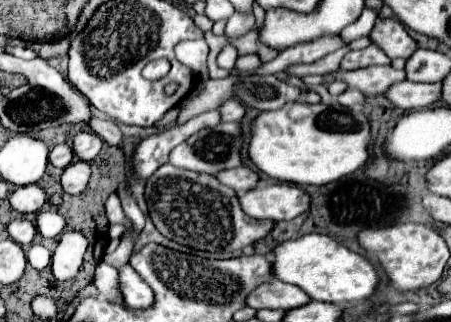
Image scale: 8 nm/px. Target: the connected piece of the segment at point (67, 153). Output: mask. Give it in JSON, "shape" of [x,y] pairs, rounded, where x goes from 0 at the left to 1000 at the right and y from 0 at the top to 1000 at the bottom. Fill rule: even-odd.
{"shape":[[[115,463],[115,469],[111,469],[111,506],[115,506],[120,519],[142,525],[142,519],[151,519],[151,512],[160,506],[160,494],[164,494],[160,463]]]}

